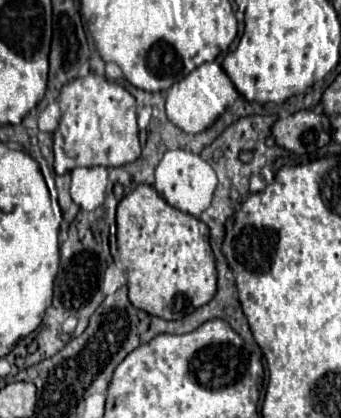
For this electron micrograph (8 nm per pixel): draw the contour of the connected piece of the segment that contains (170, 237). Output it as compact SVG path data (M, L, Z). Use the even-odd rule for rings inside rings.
M140 184L118 204L118 252L128 274L128 298L136 308L164 318L180 320L200 306L208 304L216 294L216 260L210 248L210 232L204 222L172 208L152 186Z

